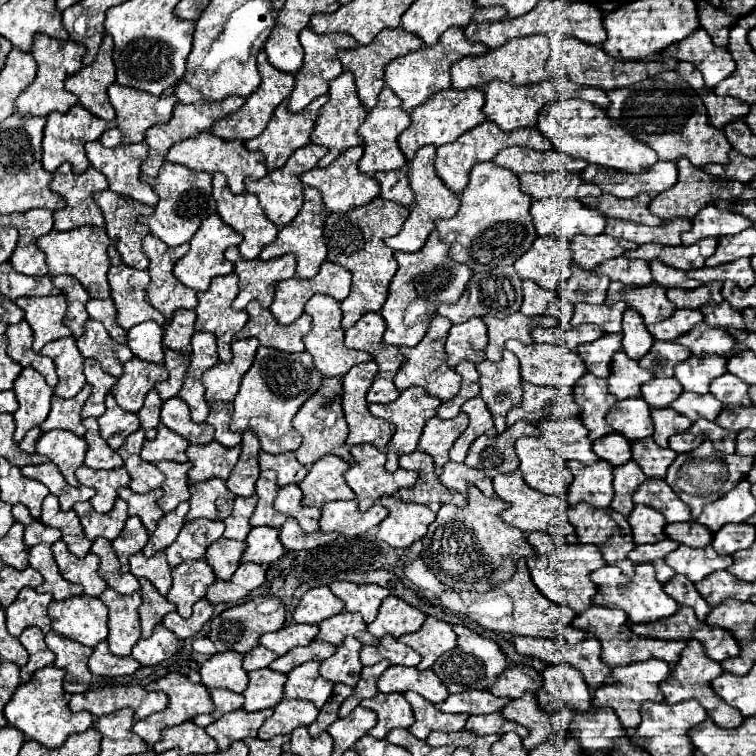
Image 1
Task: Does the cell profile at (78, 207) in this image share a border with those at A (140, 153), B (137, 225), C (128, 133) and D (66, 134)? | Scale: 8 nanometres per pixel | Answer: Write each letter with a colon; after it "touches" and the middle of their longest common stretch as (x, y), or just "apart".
A: touches (101, 173)
B: touches (98, 205)
C: apart
D: touches (71, 168)

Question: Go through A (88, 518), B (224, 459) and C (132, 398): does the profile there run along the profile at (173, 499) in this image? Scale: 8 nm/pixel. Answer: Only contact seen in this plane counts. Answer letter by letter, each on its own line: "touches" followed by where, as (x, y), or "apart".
A: apart
B: touches (189, 470)
C: apart

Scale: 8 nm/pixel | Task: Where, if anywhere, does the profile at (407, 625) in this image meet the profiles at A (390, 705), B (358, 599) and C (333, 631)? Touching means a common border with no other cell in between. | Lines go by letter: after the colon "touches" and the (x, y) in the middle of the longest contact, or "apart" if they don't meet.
A: apart
B: touches (378, 609)
C: touches (371, 632)

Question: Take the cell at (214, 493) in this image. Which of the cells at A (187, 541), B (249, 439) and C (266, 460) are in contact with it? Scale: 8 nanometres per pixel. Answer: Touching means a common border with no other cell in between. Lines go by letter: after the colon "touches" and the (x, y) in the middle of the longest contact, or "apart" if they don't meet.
A: touches (204, 517)
B: touches (229, 489)
C: apart

